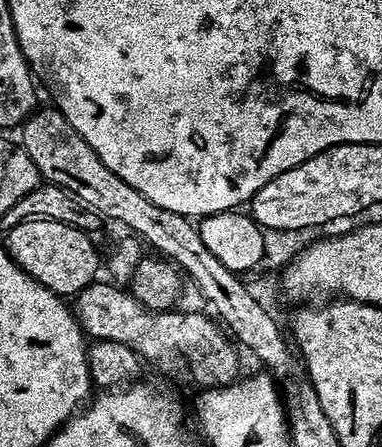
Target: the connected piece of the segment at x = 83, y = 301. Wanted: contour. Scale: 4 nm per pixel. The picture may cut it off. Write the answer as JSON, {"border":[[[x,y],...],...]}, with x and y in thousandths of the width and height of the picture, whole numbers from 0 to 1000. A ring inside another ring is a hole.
{"border":[[[291,626],[238,631],[199,655],[194,709],[233,758],[254,765],[298,761],[309,770],[330,770],[385,817],[390,810],[435,837],[495,846],[516,855],[516,866],[599,864],[620,852],[631,834],[620,776],[563,709],[555,714],[534,702],[479,702],[471,689],[395,694],[361,680],[361,671],[351,671],[322,638]]]}

